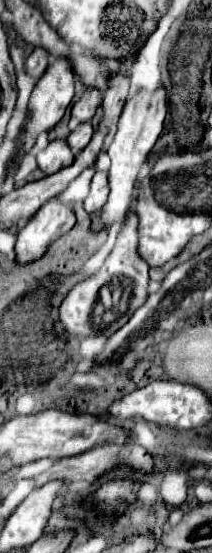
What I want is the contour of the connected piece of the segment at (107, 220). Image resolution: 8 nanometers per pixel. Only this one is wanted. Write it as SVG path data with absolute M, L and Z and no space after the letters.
M165 87L155 89L153 93L145 91L145 89L137 89L131 99L125 103L119 125L117 125L117 133L107 149L109 157L111 157L111 169L109 169L109 185L111 185L111 193L109 193L109 201L107 205L101 209L101 219L103 219L103 227L101 229L109 229L115 223L123 223L129 207L131 207L131 197L133 197L133 187L139 175L141 165L145 163L149 151L153 149L157 137L163 131L163 119L167 113L167 101L165 101Z

